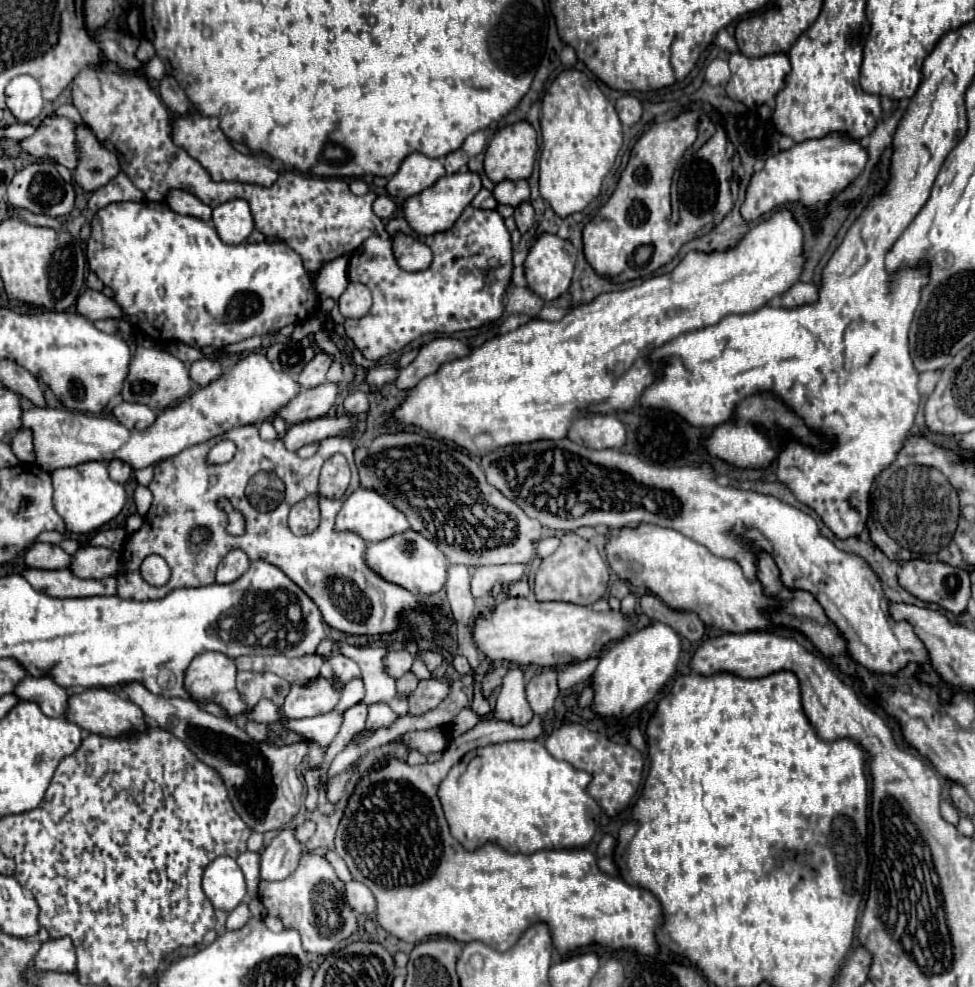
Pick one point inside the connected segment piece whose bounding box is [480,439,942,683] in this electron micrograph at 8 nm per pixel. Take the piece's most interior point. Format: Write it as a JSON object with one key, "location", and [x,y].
{"location":[565,486]}

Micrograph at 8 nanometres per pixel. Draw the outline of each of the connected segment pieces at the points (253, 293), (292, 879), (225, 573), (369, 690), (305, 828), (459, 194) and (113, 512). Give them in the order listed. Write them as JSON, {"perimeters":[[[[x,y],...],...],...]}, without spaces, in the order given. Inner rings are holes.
{"perimeters":[[[[150,201],[110,203],[92,215],[90,227],[92,233],[86,249],[90,271],[114,291],[114,299],[128,321],[152,339],[180,341],[194,349],[206,345],[220,347],[252,335],[276,333],[286,323],[306,321],[314,311],[316,289],[312,277],[304,269],[300,255],[282,241],[226,245],[210,223],[196,217],[182,217],[166,203]]],[[[306,853],[298,869],[284,881],[262,881],[260,899],[268,915],[282,919],[284,927],[296,929],[308,953],[330,953],[340,941],[356,931],[356,915],[344,903],[344,883],[338,881],[334,869],[322,855]]],[[[232,549],[218,565],[218,571],[216,571],[216,581],[218,583],[232,583],[236,579],[240,579],[250,567],[250,561],[246,557],[244,551],[240,549]]],[[[354,647],[352,651],[348,651],[348,655],[362,665],[366,663],[366,667],[362,667],[362,679],[366,685],[366,697],[364,703],[366,705],[374,705],[374,703],[386,703],[388,707],[392,707],[398,715],[404,715],[408,711],[408,703],[404,695],[398,695],[394,679],[384,671],[384,657],[390,653],[390,647]]],[[[304,821],[304,823],[296,829],[296,833],[298,833],[300,843],[306,843],[306,841],[316,833],[316,823],[314,823],[314,821]]],[[[458,171],[454,175],[444,175],[434,183],[434,187],[428,187],[426,191],[412,195],[404,201],[402,211],[408,221],[408,225],[418,233],[418,235],[434,235],[438,231],[446,231],[454,225],[454,221],[460,217],[464,207],[470,205],[474,195],[482,189],[480,177],[472,171]]],[[[88,461],[76,467],[56,469],[52,473],[54,485],[54,509],[64,519],[66,529],[76,535],[88,535],[112,521],[126,503],[126,493],[120,483],[114,483],[106,471],[106,463]]]]}

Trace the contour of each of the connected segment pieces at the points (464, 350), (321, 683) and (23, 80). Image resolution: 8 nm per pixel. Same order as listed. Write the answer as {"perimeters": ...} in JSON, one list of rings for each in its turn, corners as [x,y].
{"perimeters":[[[[438,337],[434,341],[430,341],[428,345],[424,345],[416,359],[404,367],[396,379],[396,387],[398,389],[412,389],[420,379],[424,379],[426,375],[432,375],[442,363],[446,361],[454,361],[460,359],[462,355],[468,355],[472,351],[470,345],[466,345],[460,339],[454,337]]],[[[318,677],[308,685],[292,685],[282,705],[286,719],[306,719],[332,711],[340,701],[340,693],[332,689],[330,681]]],[[[30,75],[14,77],[6,87],[6,107],[20,123],[30,123],[40,117],[44,99],[38,81]]]]}

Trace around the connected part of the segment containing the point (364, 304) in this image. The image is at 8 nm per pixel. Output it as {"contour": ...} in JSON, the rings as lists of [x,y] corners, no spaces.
{"contour":[[[348,283],[346,291],[338,299],[338,305],[344,317],[354,317],[354,319],[364,317],[372,305],[370,289],[362,283]]]}

